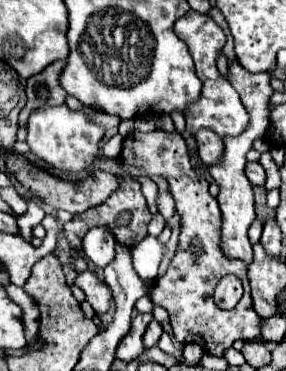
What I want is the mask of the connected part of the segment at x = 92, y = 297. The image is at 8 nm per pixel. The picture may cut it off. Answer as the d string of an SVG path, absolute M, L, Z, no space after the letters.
M90 270L78 274L78 278L76 278L74 284L86 292L86 302L96 310L96 314L102 314L102 312L108 310L108 306L112 302L112 292Z

